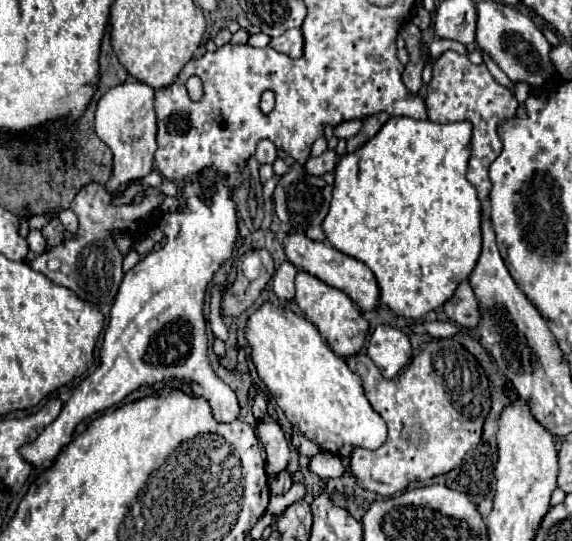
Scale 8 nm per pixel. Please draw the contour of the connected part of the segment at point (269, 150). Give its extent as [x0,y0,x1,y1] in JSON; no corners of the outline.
[254,140,276,164]

